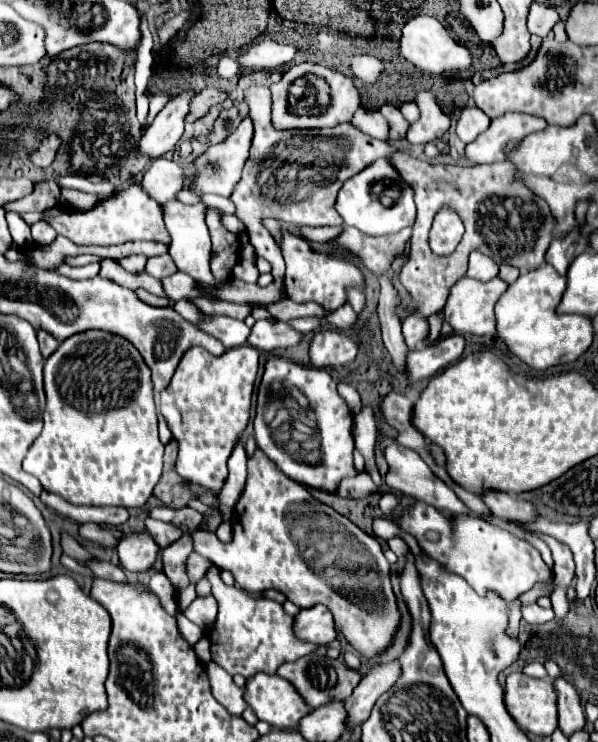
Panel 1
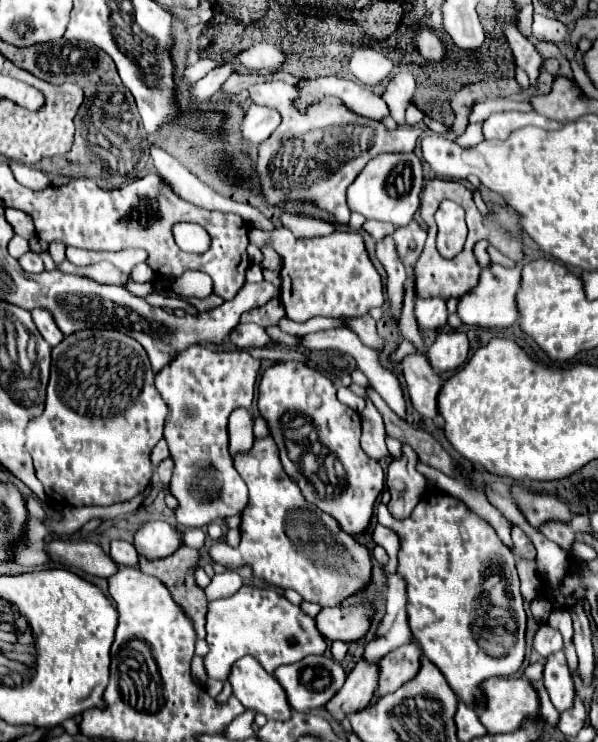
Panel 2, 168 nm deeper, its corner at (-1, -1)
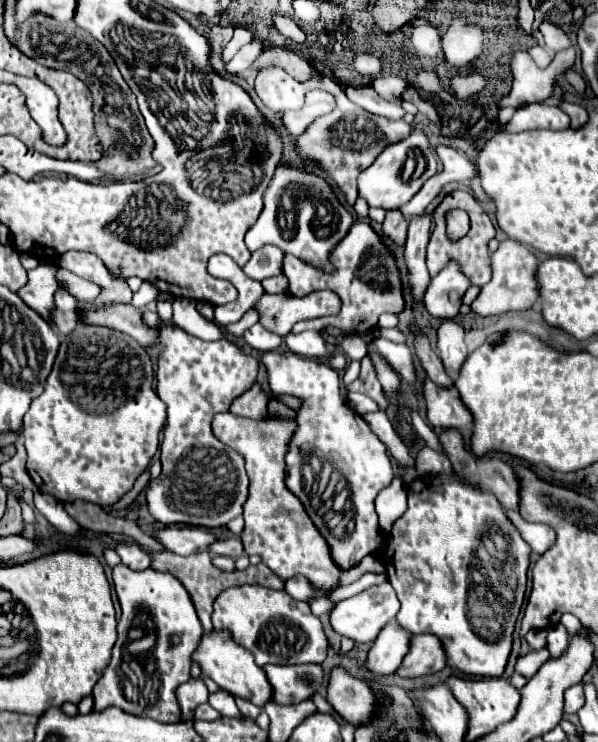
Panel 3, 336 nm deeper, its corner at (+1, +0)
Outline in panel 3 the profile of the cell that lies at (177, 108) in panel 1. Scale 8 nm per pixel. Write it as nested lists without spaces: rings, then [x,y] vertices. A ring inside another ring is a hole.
[[[254,38],[252,42],[244,44],[244,46],[238,50],[238,54],[226,64],[226,72],[228,72],[230,76],[238,76],[240,72],[244,72],[246,68],[250,68],[250,66],[254,64],[254,60],[262,54],[264,48],[266,48],[266,46],[264,46],[264,40],[260,40],[260,38]]]

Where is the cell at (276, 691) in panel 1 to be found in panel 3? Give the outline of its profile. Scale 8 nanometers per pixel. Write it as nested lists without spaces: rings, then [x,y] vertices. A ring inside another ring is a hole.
[[[210,630],[202,634],[198,648],[190,656],[192,662],[196,662],[204,676],[212,678],[222,690],[230,692],[232,696],[250,698],[256,706],[264,706],[272,696],[272,686],[268,684],[268,678],[260,666],[256,666],[254,656],[240,644],[234,642],[232,634],[228,630]]]

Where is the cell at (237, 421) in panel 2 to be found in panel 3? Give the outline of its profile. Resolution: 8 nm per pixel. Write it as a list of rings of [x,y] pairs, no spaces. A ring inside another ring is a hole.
[[[254,384],[252,388],[248,388],[242,396],[238,396],[232,402],[230,412],[242,414],[248,418],[264,418],[268,412],[268,400],[270,400],[270,394],[266,394],[260,388],[260,384]]]

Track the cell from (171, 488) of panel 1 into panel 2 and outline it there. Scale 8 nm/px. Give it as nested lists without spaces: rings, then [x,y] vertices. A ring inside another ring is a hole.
[[[170,457],[164,459],[164,461],[158,465],[156,473],[158,473],[158,481],[160,481],[162,485],[168,485],[168,483],[170,483],[170,475],[172,475],[172,459],[170,459]]]

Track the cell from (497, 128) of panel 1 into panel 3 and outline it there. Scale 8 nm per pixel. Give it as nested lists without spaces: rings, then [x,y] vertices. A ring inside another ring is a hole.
[[[528,104],[516,110],[512,120],[506,126],[500,126],[502,132],[522,132],[522,130],[566,130],[570,126],[570,118],[558,106],[544,104]]]

